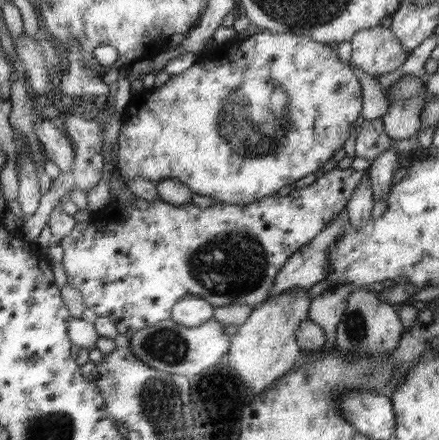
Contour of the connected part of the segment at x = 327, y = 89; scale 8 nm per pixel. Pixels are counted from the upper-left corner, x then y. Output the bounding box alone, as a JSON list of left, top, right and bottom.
[115,31,363,205]

